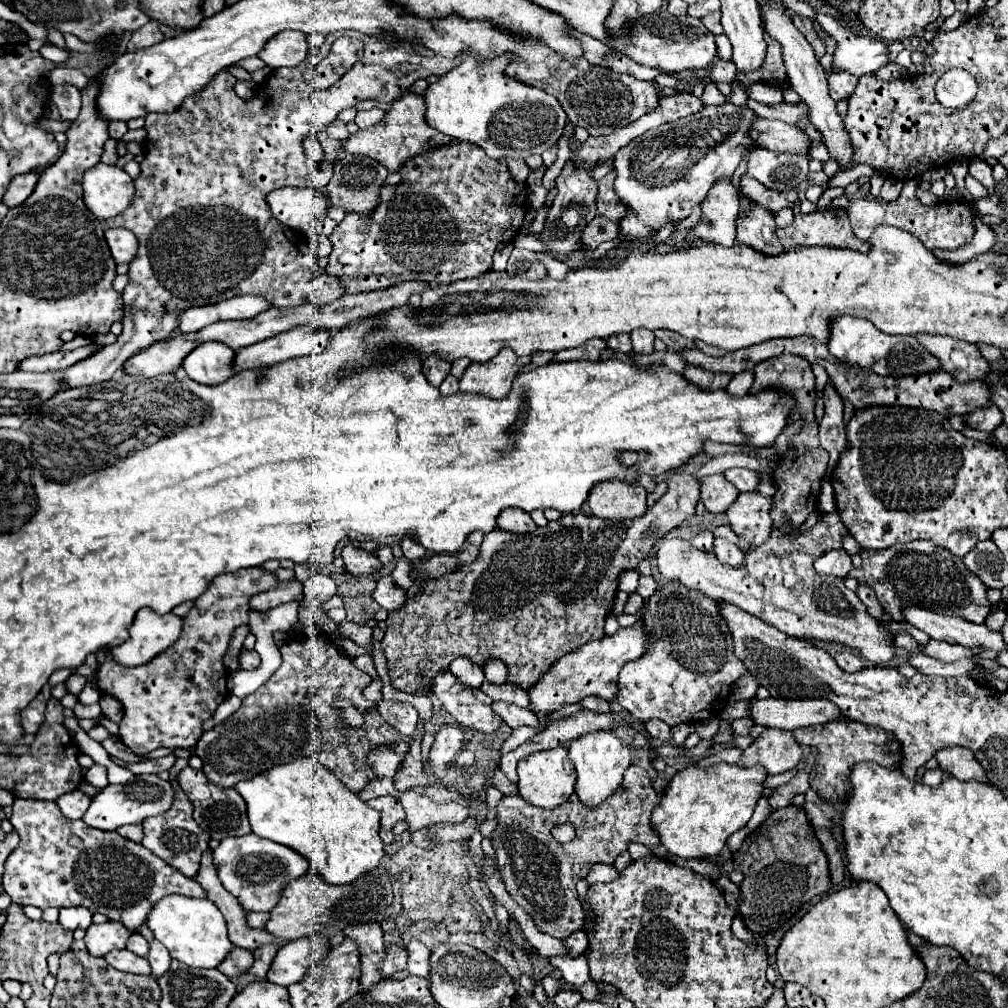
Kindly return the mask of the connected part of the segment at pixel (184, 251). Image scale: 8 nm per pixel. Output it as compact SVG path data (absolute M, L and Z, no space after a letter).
M386 30L384 36L358 34L356 38L364 42L364 56L328 90L314 90L306 84L302 64L296 68L274 70L254 98L242 100L234 92L234 76L222 70L202 92L186 98L176 112L146 116L144 128L148 132L148 140L146 156L140 164L142 172L134 180L136 196L122 214L106 220L110 228L132 230L140 242L138 254L130 262L130 282L122 292L126 304L126 314L122 318L124 330L116 344L100 348L90 358L62 372L68 388L110 380L130 356L150 348L154 342L170 338L178 326L178 314L186 308L216 304L234 296L262 296L272 308L294 308L306 302L328 304L344 294L342 280L320 270L312 240L308 236L302 240L302 234L274 220L266 204L266 194L282 186L308 186L310 174L306 168L304 140L324 130L332 120L336 120L340 110L364 100L390 104L416 80L444 76L466 58L466 52L454 60L438 54L432 58L420 56L412 50L410 42L400 40L396 34Z

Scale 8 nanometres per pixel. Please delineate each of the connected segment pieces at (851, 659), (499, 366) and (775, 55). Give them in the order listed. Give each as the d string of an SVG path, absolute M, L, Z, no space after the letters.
M852 650L838 652L838 654L834 656L834 660L840 662L840 668L842 668L844 672L858 672L858 670L864 668L864 662L862 662Z
M502 348L492 360L472 362L462 380L460 392L478 394L486 398L506 398L512 390L512 382L516 374L530 362L530 356L514 356L510 348Z
M764 32L764 39L768 43L768 56L766 56L766 62L762 64L762 68L752 72L754 74L754 82L766 82L766 80L772 80L774 76L784 76L780 44L770 38L766 32Z

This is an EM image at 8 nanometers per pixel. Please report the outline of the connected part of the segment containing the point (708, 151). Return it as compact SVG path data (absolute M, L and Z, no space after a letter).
M718 84L720 92L726 96L726 102L720 106L704 106L702 112L690 114L682 120L674 120L674 124L662 124L660 128L644 132L640 138L632 140L628 146L620 148L614 156L616 182L614 190L622 204L626 206L624 218L620 218L620 236L636 236L636 238L654 238L660 228L668 222L676 222L686 218L696 204L700 204L710 188L720 178L732 178L740 160L748 156L758 144L750 136L750 128L758 118L748 106L736 106L730 102L730 86Z

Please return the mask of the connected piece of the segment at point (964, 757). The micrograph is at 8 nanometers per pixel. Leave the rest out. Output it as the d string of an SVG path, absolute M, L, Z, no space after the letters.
M962 746L942 748L934 754L934 758L938 760L938 766L942 770L948 770L948 774L958 780L988 782L984 776L984 770L980 768L980 764L976 762L974 754L968 748L962 748Z

